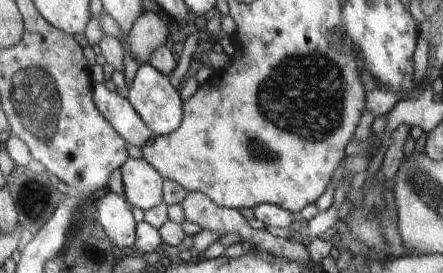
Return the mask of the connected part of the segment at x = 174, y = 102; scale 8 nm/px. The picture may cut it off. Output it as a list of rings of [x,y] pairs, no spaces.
[[[151,63],[141,65],[129,93],[129,100],[156,136],[168,135],[181,127],[182,101],[178,91],[170,85],[168,76]]]

